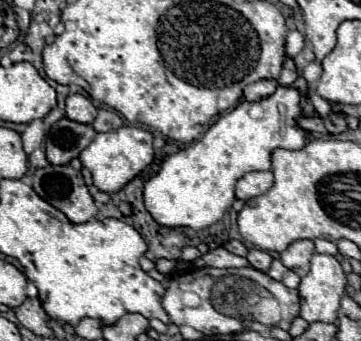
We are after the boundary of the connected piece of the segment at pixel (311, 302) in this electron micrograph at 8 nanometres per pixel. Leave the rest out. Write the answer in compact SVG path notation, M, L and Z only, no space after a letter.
M313 254L311 270L301 278L301 318L307 322L337 324L339 300L345 294L345 274L335 256Z

